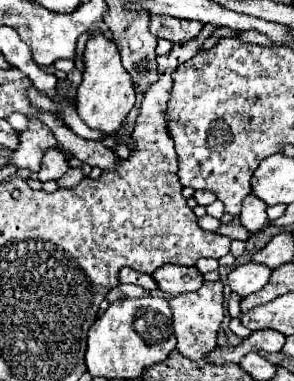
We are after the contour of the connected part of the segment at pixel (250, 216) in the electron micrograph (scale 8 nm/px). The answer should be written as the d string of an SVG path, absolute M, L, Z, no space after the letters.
M249 194L243 200L243 208L241 208L241 222L249 232L259 232L267 222L267 214L265 214L267 204L263 200L259 200L255 194Z

